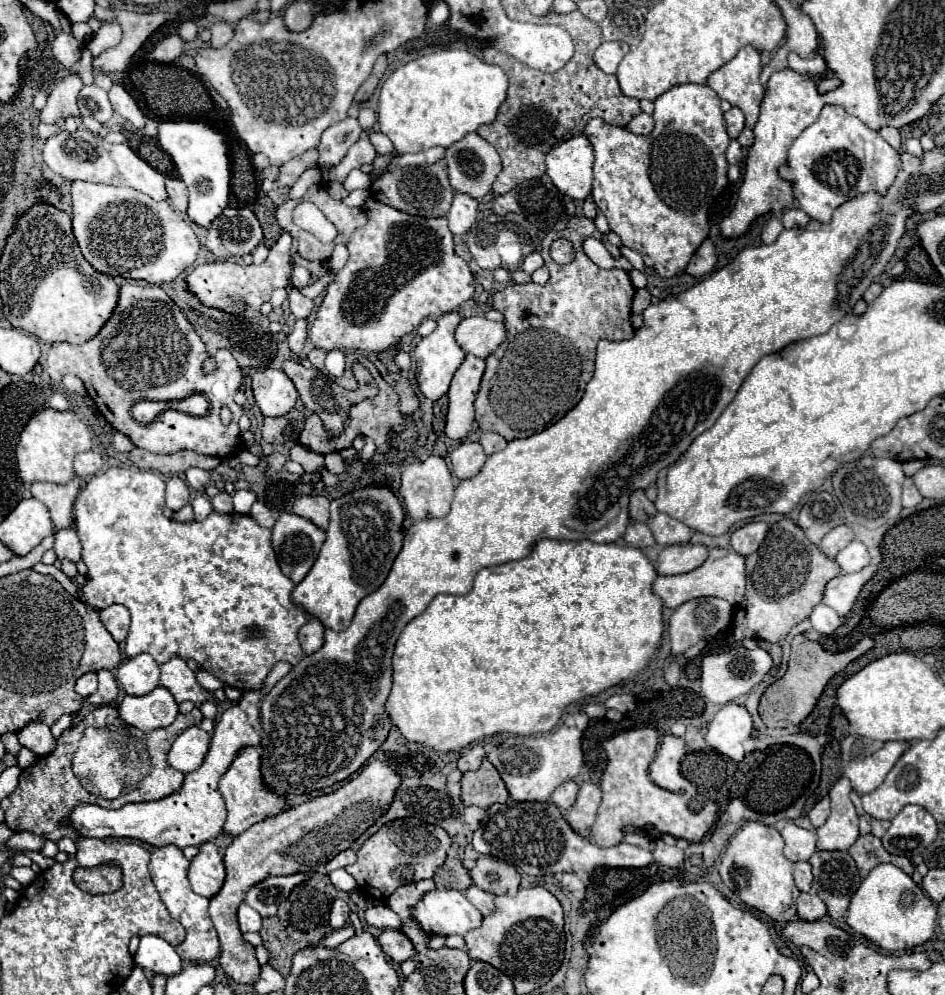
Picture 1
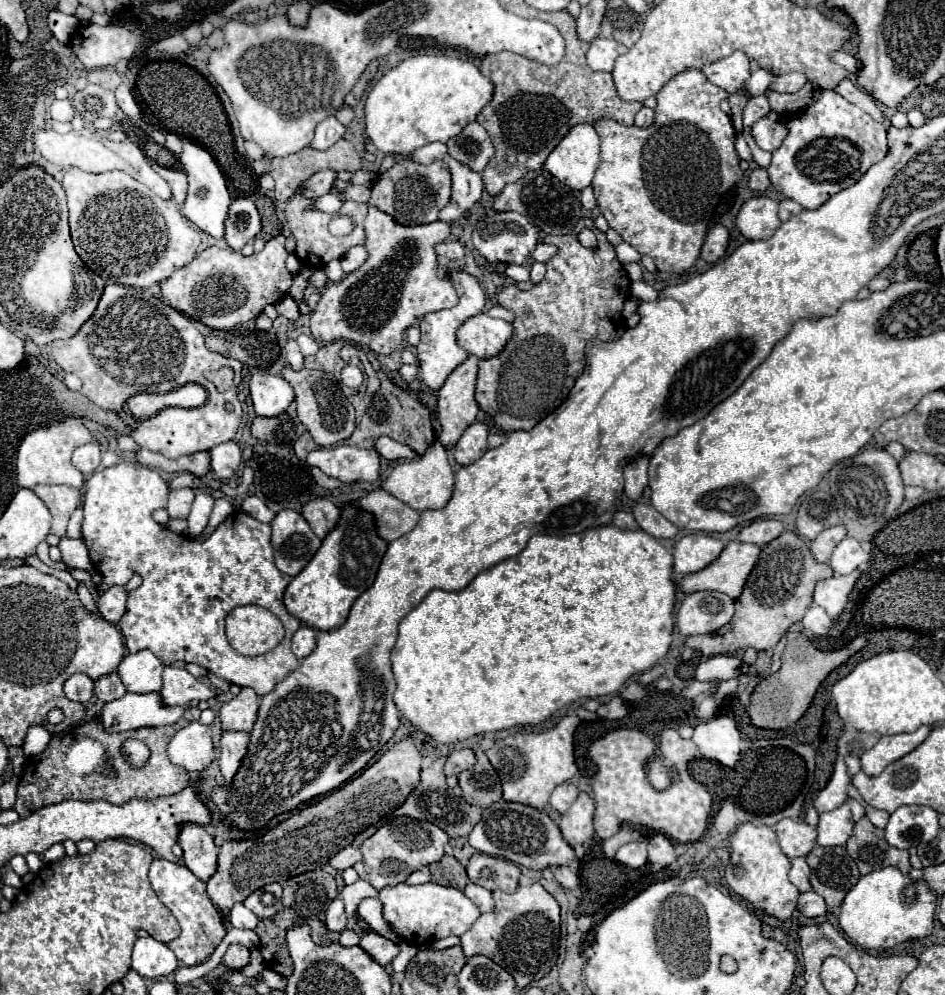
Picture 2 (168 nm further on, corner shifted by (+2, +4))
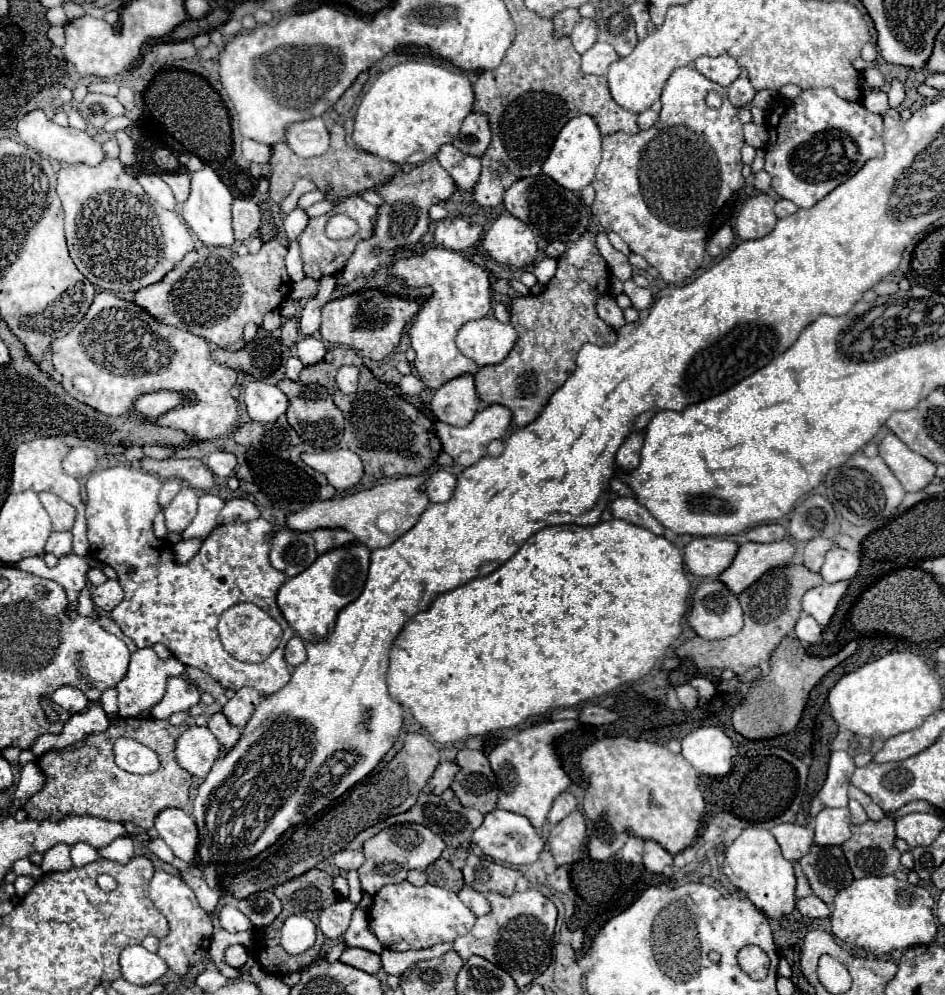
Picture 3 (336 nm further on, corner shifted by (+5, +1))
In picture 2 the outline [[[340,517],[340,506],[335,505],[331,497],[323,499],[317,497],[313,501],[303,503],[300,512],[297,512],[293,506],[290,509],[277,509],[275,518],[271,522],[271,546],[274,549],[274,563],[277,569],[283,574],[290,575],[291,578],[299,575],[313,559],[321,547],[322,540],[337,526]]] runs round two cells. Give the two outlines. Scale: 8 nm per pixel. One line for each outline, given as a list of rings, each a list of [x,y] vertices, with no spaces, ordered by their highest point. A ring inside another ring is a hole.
[[[329,496],[328,499],[317,497],[309,503],[305,501],[300,513],[309,523],[315,535],[323,540],[337,526],[340,517],[340,506],[335,505]]]
[[[293,506],[283,511],[277,509],[270,527],[274,563],[281,573],[294,578],[313,559],[322,540]]]

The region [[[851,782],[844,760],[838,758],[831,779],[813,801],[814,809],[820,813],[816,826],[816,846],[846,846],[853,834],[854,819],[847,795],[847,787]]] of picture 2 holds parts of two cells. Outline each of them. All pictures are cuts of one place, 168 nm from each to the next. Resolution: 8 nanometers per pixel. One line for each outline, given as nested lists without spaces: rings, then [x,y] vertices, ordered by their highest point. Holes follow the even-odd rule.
[[[838,758],[831,779],[829,779],[826,787],[817,793],[813,801],[817,813],[823,814],[827,811],[833,811],[833,809],[848,801],[847,787],[851,782],[852,778],[848,774],[844,760]]]
[[[845,801],[833,811],[820,814],[817,830],[816,846],[833,847],[846,846],[847,840],[853,834],[854,819],[849,808],[849,802]]]

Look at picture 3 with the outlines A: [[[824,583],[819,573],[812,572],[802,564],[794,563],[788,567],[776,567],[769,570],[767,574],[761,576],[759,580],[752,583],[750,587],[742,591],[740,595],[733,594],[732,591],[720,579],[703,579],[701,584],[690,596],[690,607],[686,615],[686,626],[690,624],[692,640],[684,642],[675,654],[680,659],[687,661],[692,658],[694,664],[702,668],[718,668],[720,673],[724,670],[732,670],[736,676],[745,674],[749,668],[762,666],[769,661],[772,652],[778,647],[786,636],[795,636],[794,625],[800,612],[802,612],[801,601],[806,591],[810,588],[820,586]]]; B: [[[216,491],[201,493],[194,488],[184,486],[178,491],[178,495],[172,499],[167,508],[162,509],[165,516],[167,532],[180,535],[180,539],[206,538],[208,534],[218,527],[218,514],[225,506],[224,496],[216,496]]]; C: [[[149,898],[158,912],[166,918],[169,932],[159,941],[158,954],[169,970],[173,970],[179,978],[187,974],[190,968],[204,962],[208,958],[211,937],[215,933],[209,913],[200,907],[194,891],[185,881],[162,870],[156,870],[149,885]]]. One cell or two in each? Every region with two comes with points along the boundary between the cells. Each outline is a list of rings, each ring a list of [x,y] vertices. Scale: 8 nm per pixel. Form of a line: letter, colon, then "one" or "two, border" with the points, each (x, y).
A: two, border (739, 595), (742, 625), (735, 634), (719, 639), (705, 639), (694, 635)
B: two, border (200, 492), (197, 499), (196, 512), (180, 534)
C: one

